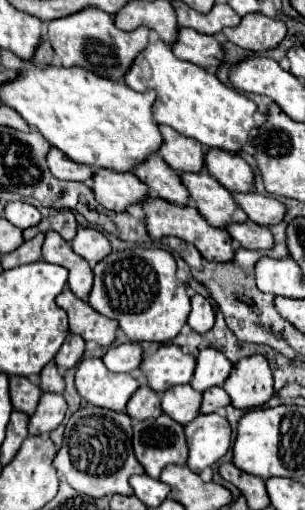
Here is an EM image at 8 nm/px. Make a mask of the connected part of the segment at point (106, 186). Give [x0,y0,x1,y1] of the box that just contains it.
[92,168,148,212]

